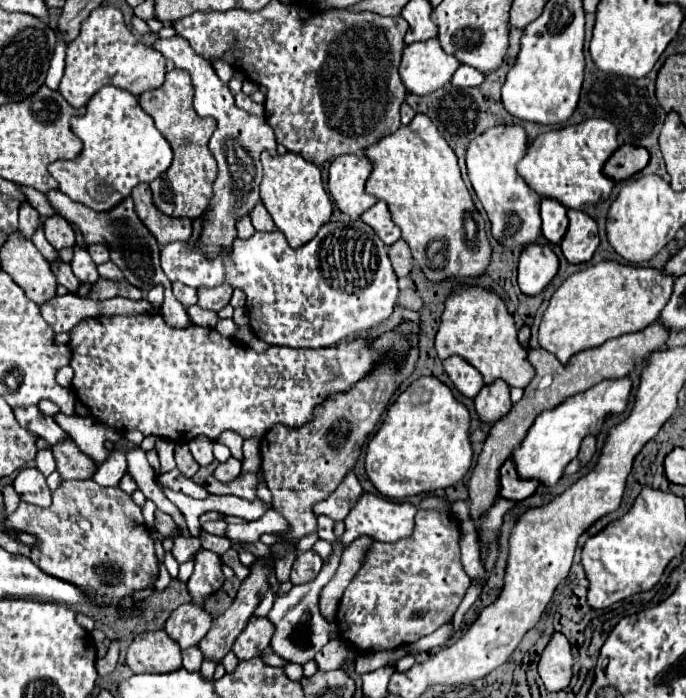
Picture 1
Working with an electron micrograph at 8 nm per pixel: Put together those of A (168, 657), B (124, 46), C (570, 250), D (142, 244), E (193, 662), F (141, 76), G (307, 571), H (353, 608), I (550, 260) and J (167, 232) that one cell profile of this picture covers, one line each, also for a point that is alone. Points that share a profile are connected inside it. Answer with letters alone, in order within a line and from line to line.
A
B F
C
D
E
G
H
I
J

